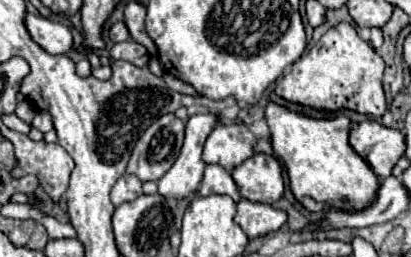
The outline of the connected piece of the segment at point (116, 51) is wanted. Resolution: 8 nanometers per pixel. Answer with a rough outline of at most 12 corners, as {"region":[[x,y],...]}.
{"region":[[133,40],[111,48],[113,60],[127,60],[135,66],[149,64],[145,46]]}

